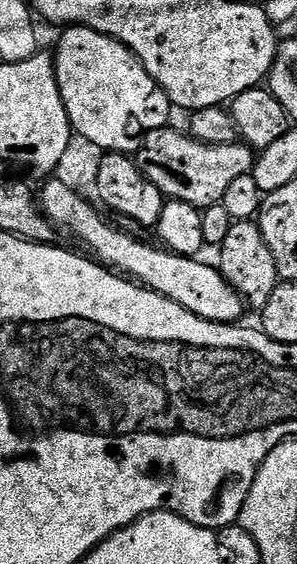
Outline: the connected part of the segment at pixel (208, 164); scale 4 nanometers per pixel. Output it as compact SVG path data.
M173 127L152 131L138 149L136 160L140 171L172 201L183 201L198 209L221 203L224 191L240 175L251 172L256 160L255 150L245 143L209 145L191 137L189 132Z

